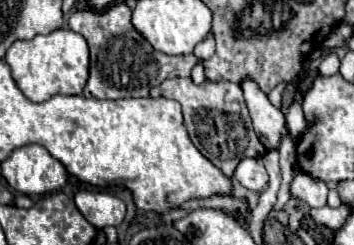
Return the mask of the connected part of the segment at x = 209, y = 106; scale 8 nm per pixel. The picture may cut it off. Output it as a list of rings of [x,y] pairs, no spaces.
[[[171,78],[165,80],[161,86],[151,90],[151,96],[165,96],[173,98],[183,106],[183,116],[185,116],[185,126],[189,130],[189,136],[197,150],[209,158],[227,178],[233,176],[233,170],[243,158],[261,158],[265,156],[265,146],[259,142],[251,128],[251,116],[247,112],[245,100],[243,100],[243,90],[239,84],[231,82],[203,82],[203,84],[193,84],[191,78]]]

